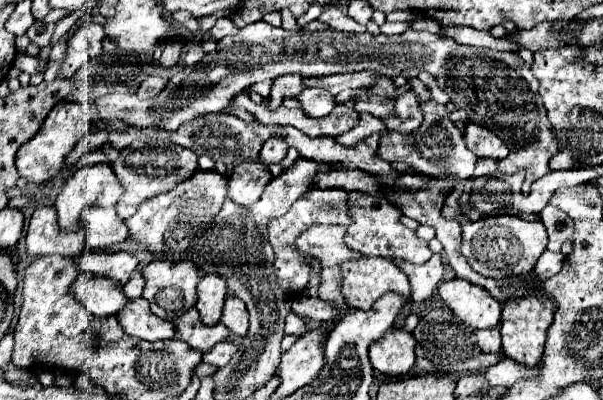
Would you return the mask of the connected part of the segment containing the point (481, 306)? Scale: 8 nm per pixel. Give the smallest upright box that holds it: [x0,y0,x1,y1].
[440,278,502,328]

